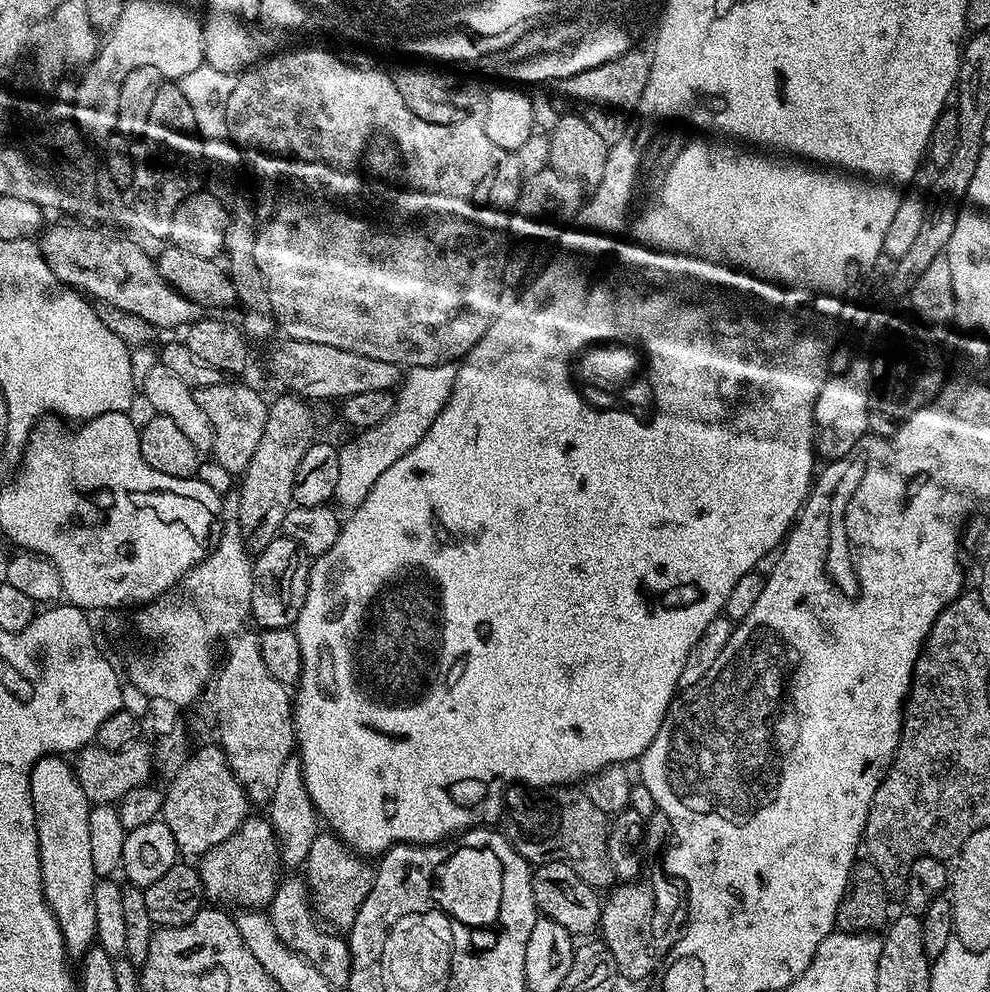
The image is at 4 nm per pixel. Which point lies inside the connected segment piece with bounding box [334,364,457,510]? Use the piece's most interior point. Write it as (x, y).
(424, 391)

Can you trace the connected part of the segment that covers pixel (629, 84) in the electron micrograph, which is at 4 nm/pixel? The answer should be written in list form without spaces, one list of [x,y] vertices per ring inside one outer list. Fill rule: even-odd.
[[[631,50],[613,61],[603,62],[593,69],[574,74],[563,81],[562,88],[574,103],[580,104],[579,115],[590,118],[590,121],[592,118],[622,118],[631,121],[640,104],[642,90],[646,90],[651,65],[647,51]]]

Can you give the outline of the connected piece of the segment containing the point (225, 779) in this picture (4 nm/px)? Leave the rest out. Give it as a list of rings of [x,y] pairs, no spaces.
[[[208,744],[191,753],[180,771],[163,789],[162,819],[174,834],[177,853],[184,858],[199,858],[214,846],[226,842],[250,815],[250,801],[238,778],[230,770],[223,748]]]

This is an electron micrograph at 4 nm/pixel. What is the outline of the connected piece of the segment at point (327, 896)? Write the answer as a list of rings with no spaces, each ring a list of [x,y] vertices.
[[[328,830],[321,831],[310,842],[310,854],[306,854],[302,865],[312,910],[333,930],[350,930],[354,926],[354,918],[358,918],[358,910],[362,910],[362,902],[366,902],[366,894],[372,889],[373,875],[373,865]]]

